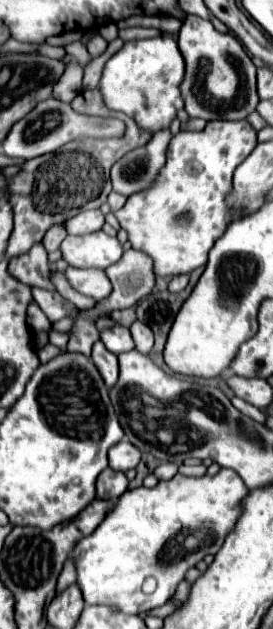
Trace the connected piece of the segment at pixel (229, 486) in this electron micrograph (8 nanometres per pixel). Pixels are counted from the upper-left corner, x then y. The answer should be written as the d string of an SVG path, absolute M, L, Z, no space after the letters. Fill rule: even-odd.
M220 469L214 477L176 475L160 481L154 489L128 489L98 529L80 539L70 553L84 601L88 605L114 605L126 613L146 613L174 597L186 571L206 555L218 553L222 537L234 527L240 515L240 501L248 493L242 479ZM154 577L154 593L144 591L144 581Z

